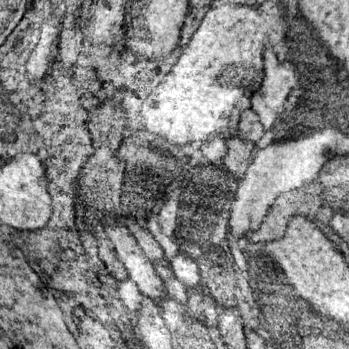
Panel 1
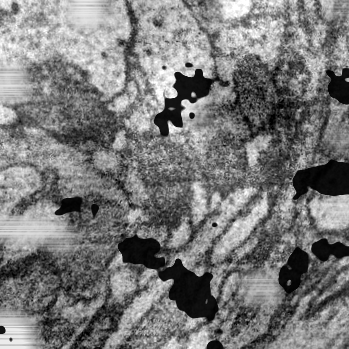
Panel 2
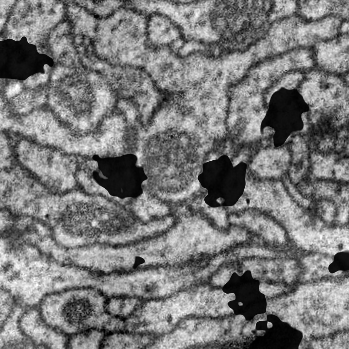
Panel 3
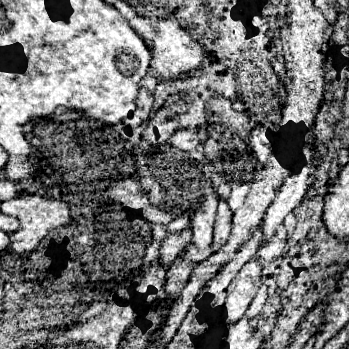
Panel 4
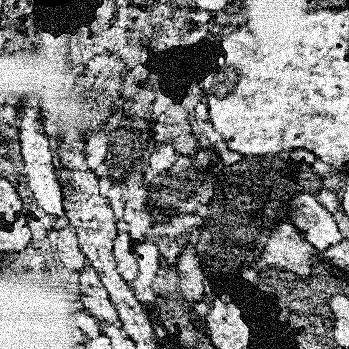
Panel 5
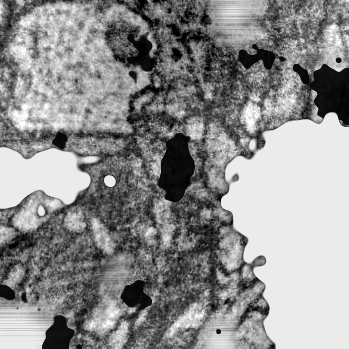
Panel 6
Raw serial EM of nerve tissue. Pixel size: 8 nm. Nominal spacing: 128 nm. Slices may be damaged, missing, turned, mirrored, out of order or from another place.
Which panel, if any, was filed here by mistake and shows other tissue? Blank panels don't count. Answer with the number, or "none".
3

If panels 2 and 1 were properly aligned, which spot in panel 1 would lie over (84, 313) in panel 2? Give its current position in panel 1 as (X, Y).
(262, 338)

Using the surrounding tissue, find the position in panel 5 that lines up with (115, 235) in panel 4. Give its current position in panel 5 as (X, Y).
(235, 260)

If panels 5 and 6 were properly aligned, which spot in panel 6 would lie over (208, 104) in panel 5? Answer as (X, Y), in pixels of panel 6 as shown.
(145, 80)

